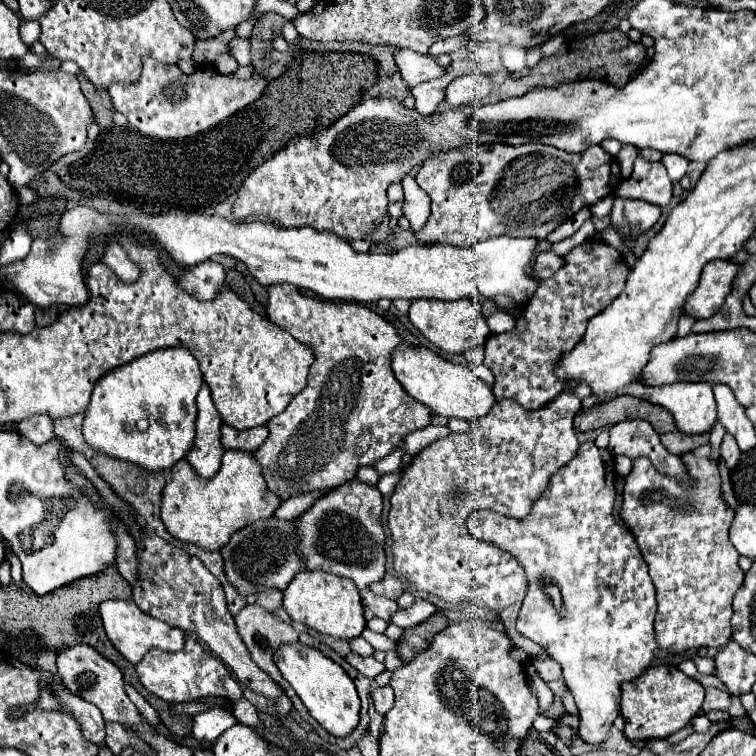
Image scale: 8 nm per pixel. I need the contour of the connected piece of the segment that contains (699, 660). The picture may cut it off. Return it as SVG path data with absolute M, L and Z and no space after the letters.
M695 655L693 661L699 667L699 673L705 673L705 675L713 675L715 673L715 659L713 657L699 657L699 655Z

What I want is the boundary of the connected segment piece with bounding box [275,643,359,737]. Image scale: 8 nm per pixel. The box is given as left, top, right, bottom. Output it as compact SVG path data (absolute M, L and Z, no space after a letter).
M291 643L287 647L281 647L275 653L275 663L283 677L289 681L289 685L295 689L299 699L309 709L309 715L333 737L347 737L351 735L359 725L359 697L355 683L351 677L329 657L325 657L321 651Z

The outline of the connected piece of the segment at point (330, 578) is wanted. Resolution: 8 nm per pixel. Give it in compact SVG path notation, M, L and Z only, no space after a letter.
M323 571L297 573L283 591L283 607L293 621L299 621L309 629L319 631L321 635L335 639L355 639L367 627L363 617L363 599L355 583Z

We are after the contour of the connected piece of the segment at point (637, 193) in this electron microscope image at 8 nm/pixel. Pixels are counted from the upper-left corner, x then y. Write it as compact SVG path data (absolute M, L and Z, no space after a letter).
M637 157L631 177L621 181L621 185L615 189L615 195L665 207L671 201L671 179L667 177L663 163L651 163Z

